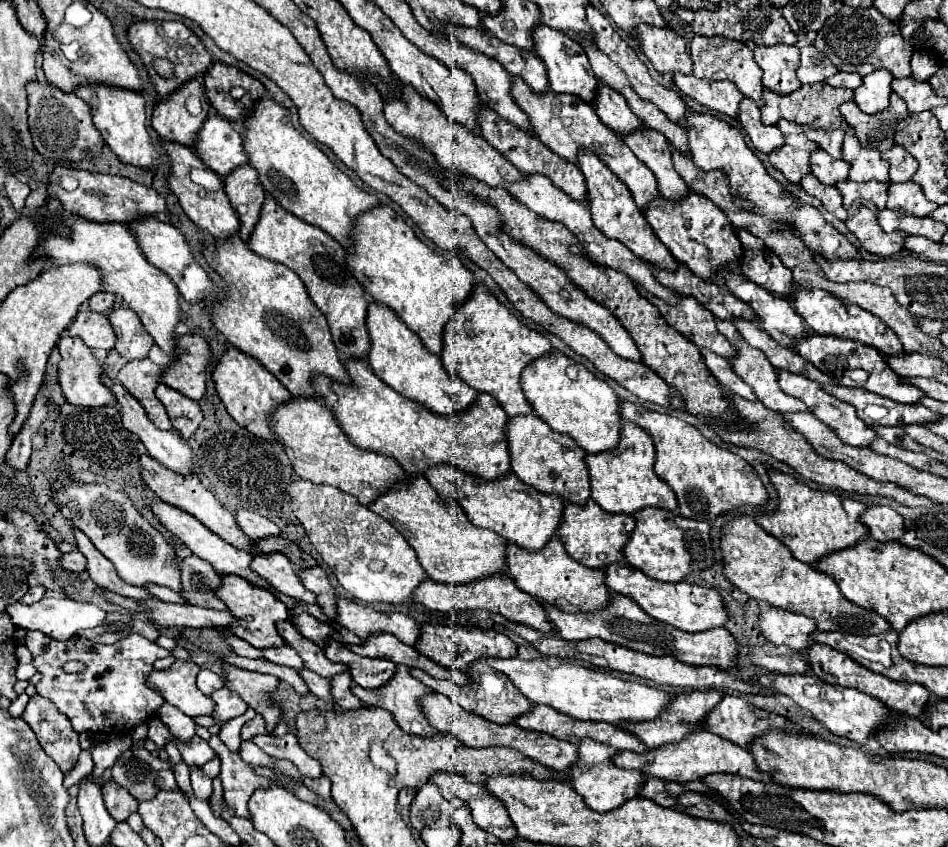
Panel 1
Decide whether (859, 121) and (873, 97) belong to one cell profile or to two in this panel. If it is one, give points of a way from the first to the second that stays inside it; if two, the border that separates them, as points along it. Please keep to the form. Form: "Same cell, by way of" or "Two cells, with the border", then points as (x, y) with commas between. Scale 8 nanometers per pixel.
Two cells, with the border (853, 99), (858, 109), (861, 109), (865, 114), (876, 114), (889, 107), (892, 91)

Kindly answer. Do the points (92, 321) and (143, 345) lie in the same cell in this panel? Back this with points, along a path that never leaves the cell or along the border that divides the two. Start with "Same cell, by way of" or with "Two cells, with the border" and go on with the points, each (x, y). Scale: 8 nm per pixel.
Two cells, with the border (107, 314), (109, 322), (113, 327), (114, 333), (116, 334)

